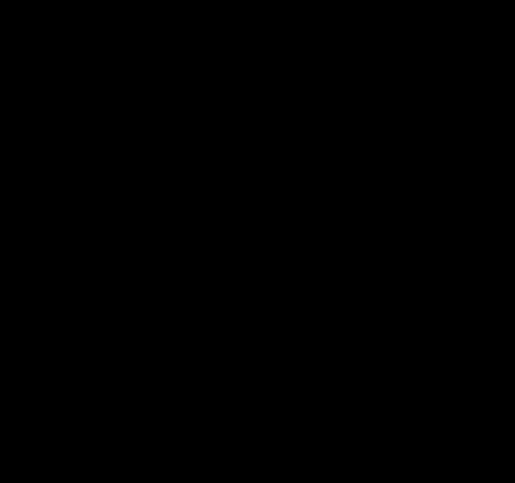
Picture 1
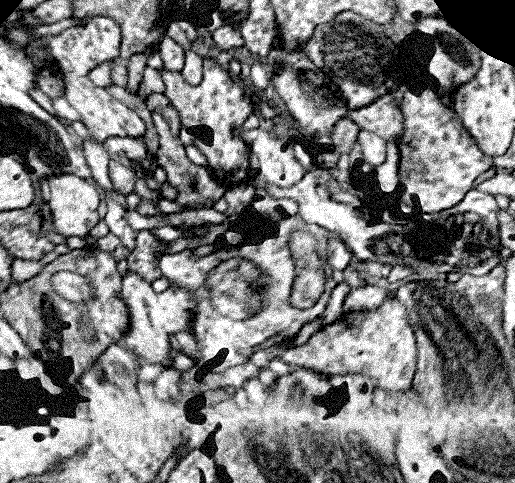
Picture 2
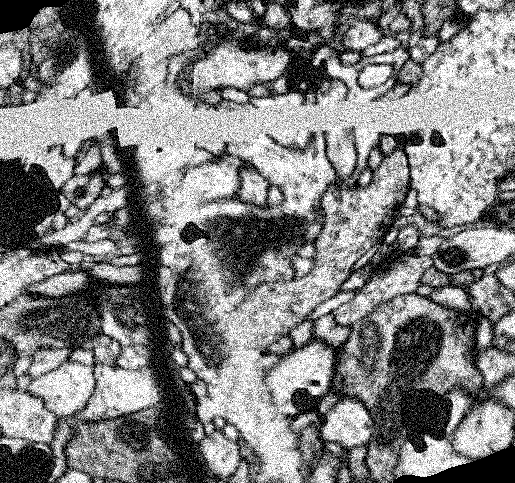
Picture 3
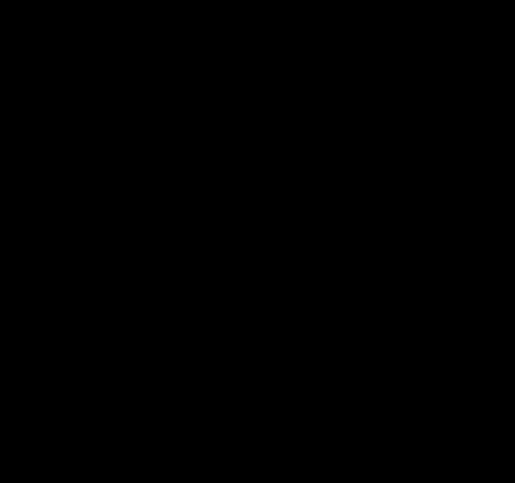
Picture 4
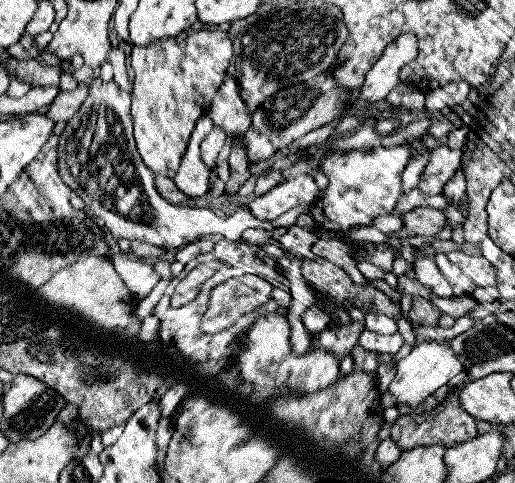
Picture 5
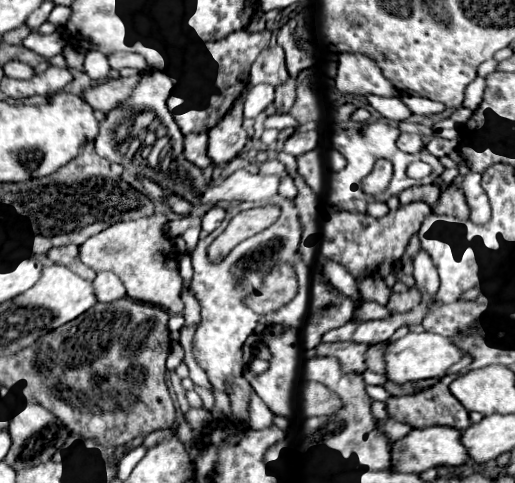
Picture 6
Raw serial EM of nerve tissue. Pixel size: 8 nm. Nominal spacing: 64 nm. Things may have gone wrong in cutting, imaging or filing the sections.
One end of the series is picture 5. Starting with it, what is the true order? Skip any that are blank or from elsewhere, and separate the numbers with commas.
5, 2, 6, 3

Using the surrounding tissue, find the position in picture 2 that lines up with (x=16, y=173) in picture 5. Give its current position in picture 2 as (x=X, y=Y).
(x=513, y=305)

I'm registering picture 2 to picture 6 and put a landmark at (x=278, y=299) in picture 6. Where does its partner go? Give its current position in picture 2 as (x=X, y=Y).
(x=208, y=289)

